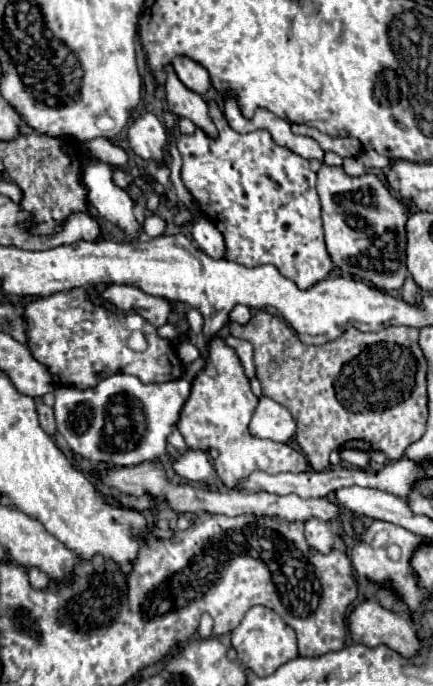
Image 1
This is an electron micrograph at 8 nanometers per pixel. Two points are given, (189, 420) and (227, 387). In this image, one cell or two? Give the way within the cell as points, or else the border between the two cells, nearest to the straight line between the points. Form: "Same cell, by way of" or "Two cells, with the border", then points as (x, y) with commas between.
Same cell, by way of (216, 409), (222, 399)

